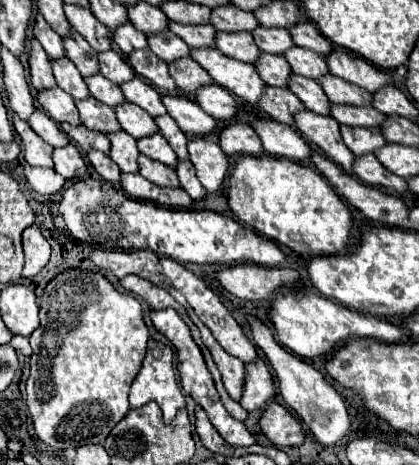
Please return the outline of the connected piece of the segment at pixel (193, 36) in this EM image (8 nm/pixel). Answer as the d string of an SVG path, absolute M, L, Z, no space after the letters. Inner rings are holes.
M170 22L170 30L180 36L190 48L216 48L216 28L210 26L178 26Z

